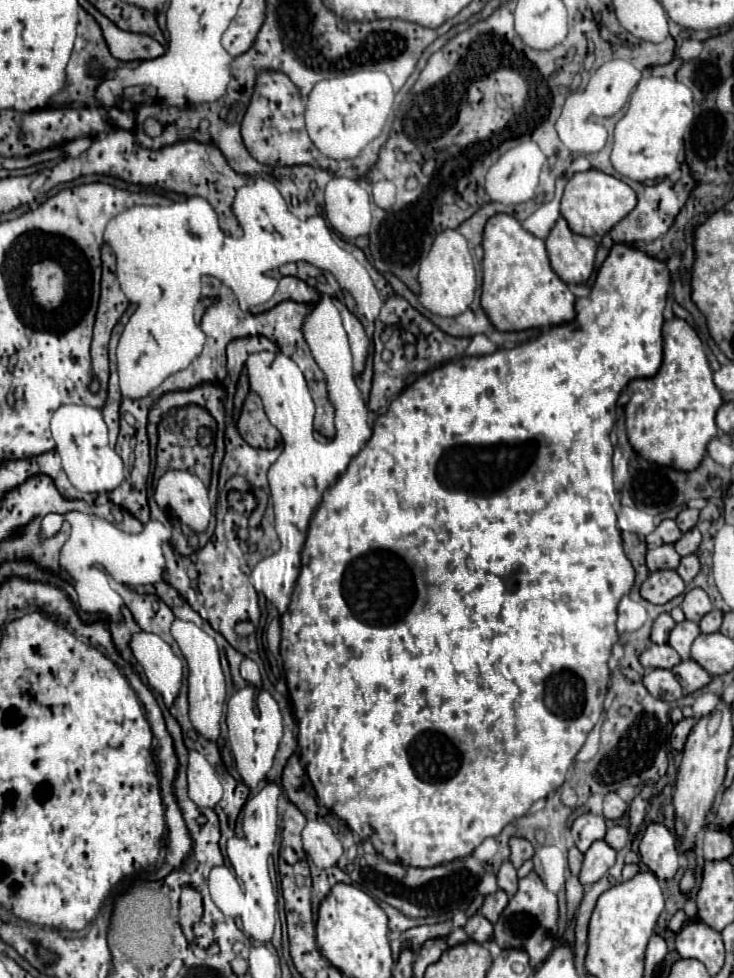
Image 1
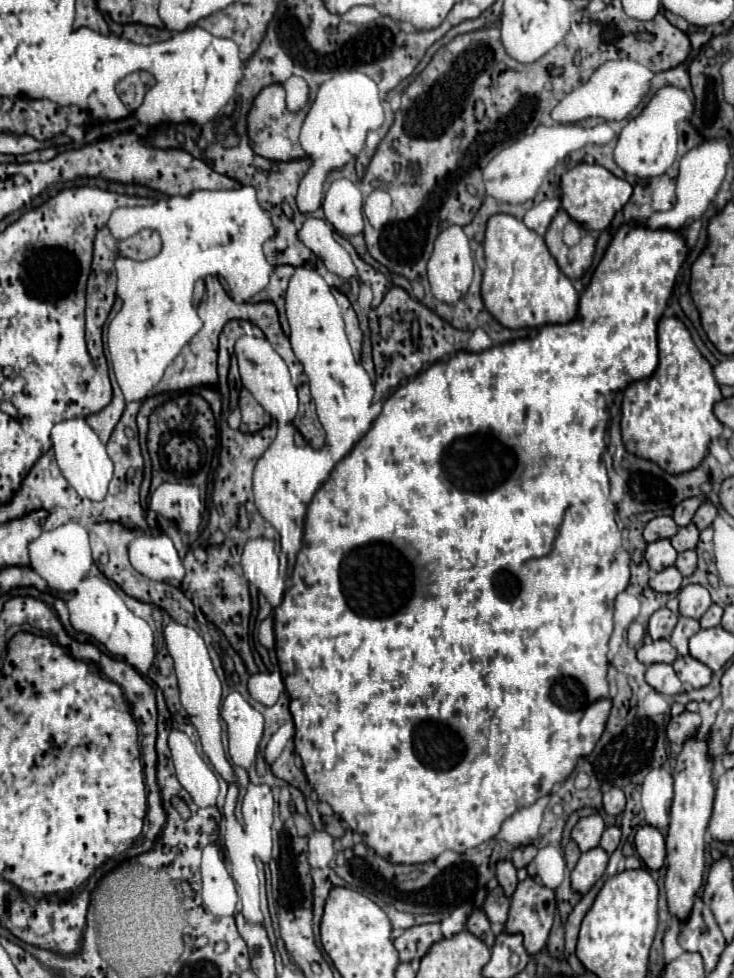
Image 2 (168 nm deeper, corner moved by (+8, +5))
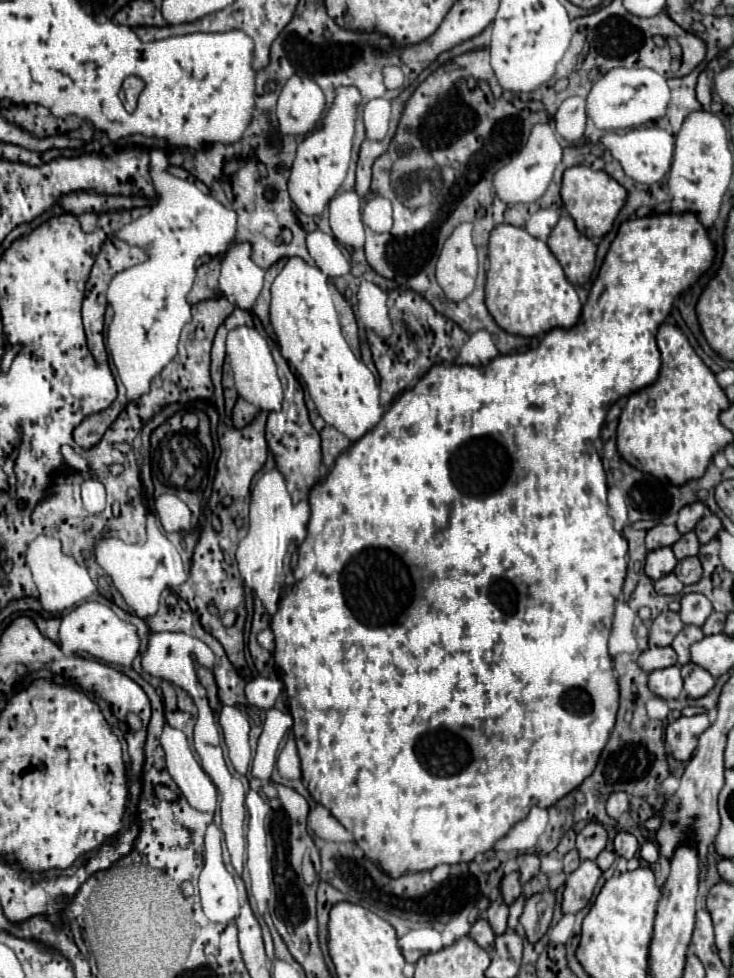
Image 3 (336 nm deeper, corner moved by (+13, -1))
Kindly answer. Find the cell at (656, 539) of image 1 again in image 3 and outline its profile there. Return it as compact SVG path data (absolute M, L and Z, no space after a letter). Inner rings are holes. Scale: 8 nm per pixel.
M658 524L652 530L648 530L648 534L646 534L646 548L648 550L656 550L656 548L672 546L674 542L678 542L678 538L682 538L682 534L678 534L676 526Z

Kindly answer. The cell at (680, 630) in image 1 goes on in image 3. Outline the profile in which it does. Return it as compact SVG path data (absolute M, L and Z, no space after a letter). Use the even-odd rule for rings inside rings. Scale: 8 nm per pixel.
M684 626L684 630L674 638L672 648L676 650L678 662L680 662L682 666L690 662L690 646L692 646L694 642L702 640L702 638L704 638L704 634L702 634L702 630L700 630L698 626Z

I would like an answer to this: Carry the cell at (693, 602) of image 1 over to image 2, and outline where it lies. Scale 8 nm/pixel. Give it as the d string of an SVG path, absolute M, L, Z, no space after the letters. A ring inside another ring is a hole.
M689 584L679 590L679 612L689 618L701 618L703 612L711 606L711 596L707 588L699 584Z

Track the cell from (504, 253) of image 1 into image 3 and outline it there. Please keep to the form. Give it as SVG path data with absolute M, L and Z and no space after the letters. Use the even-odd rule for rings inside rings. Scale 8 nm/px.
M500 224L490 234L488 258L486 306L502 330L532 338L552 328L572 328L578 322L580 298L546 242L530 236L524 228Z

